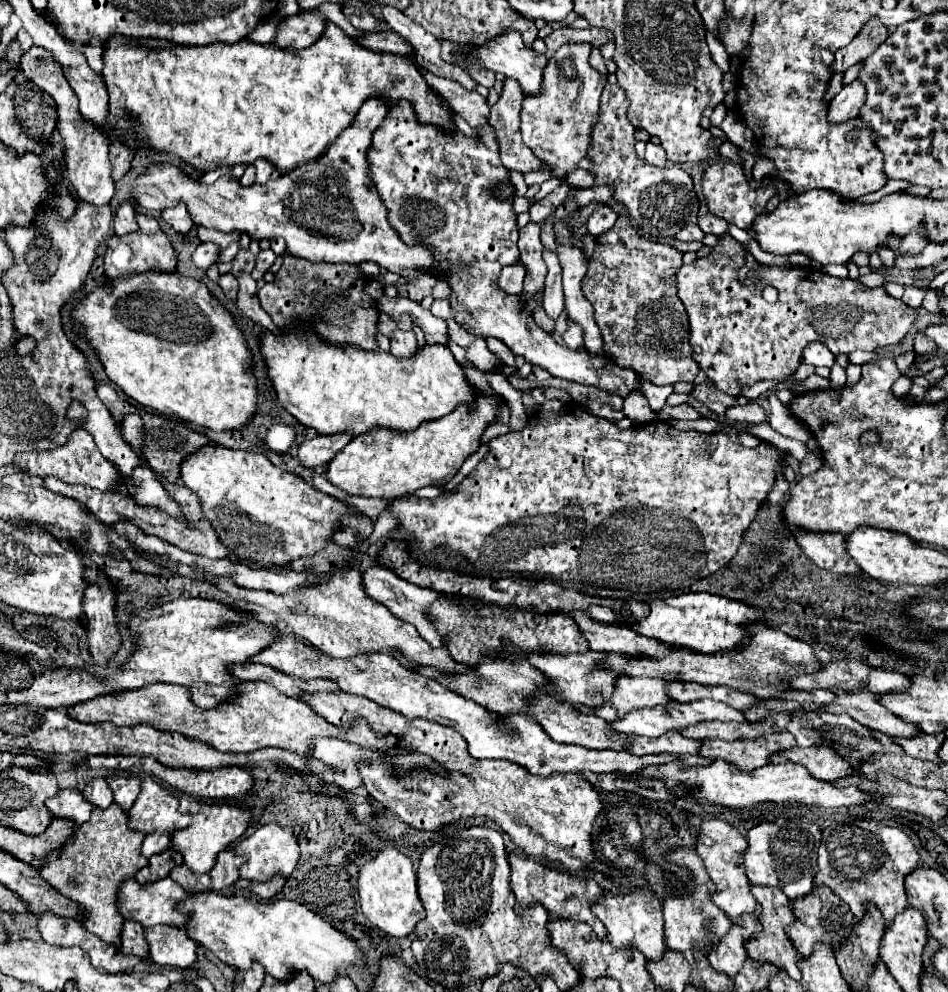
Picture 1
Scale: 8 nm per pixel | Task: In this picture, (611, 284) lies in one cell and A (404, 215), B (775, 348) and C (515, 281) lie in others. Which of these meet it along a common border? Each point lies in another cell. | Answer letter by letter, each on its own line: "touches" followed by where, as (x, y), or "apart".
A: touches (621, 365)
B: touches (687, 319)
C: apart

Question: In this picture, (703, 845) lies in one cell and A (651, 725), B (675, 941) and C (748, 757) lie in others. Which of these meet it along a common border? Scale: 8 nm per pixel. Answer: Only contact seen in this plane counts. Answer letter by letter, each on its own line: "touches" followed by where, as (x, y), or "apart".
A: apart
B: touches (714, 886)
C: apart

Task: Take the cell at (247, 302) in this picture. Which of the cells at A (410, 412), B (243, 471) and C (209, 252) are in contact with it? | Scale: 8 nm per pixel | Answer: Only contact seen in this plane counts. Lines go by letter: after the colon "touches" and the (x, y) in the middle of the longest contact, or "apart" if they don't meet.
A: touches (264, 328)
B: apart
C: apart

